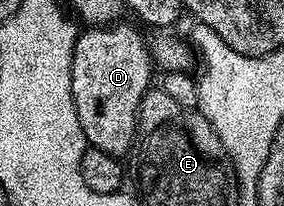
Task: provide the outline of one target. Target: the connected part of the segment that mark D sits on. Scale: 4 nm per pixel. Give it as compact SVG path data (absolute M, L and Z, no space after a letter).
M125 21L111 25L92 25L76 36L72 53L72 96L82 125L82 133L88 147L96 147L102 153L124 157L133 150L136 141L136 120L140 117L140 102L150 89L148 83L154 72L154 60L149 44L144 44L144 35L139 26L131 27Z

